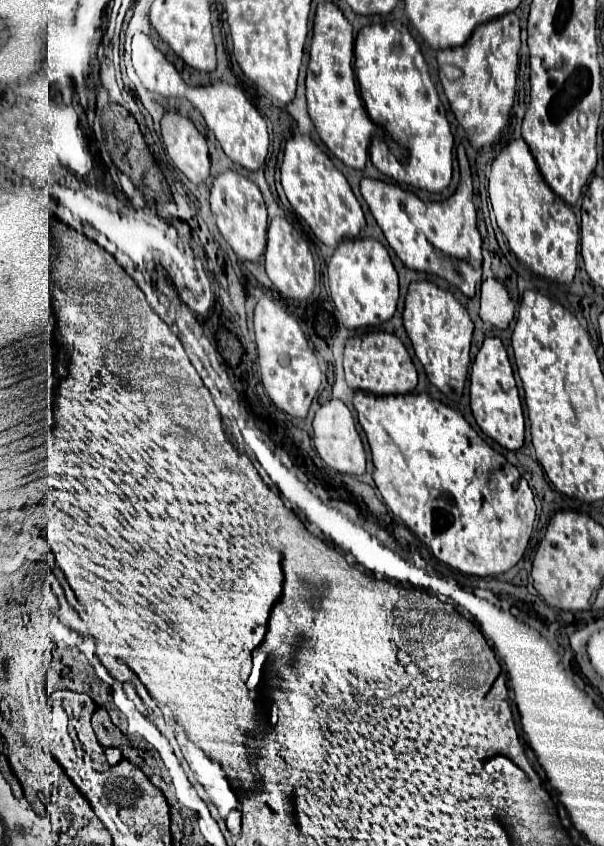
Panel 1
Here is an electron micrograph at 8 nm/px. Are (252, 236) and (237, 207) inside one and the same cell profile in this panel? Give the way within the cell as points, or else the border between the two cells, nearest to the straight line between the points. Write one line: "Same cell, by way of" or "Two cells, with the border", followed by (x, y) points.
Same cell, by way of (239, 224)

